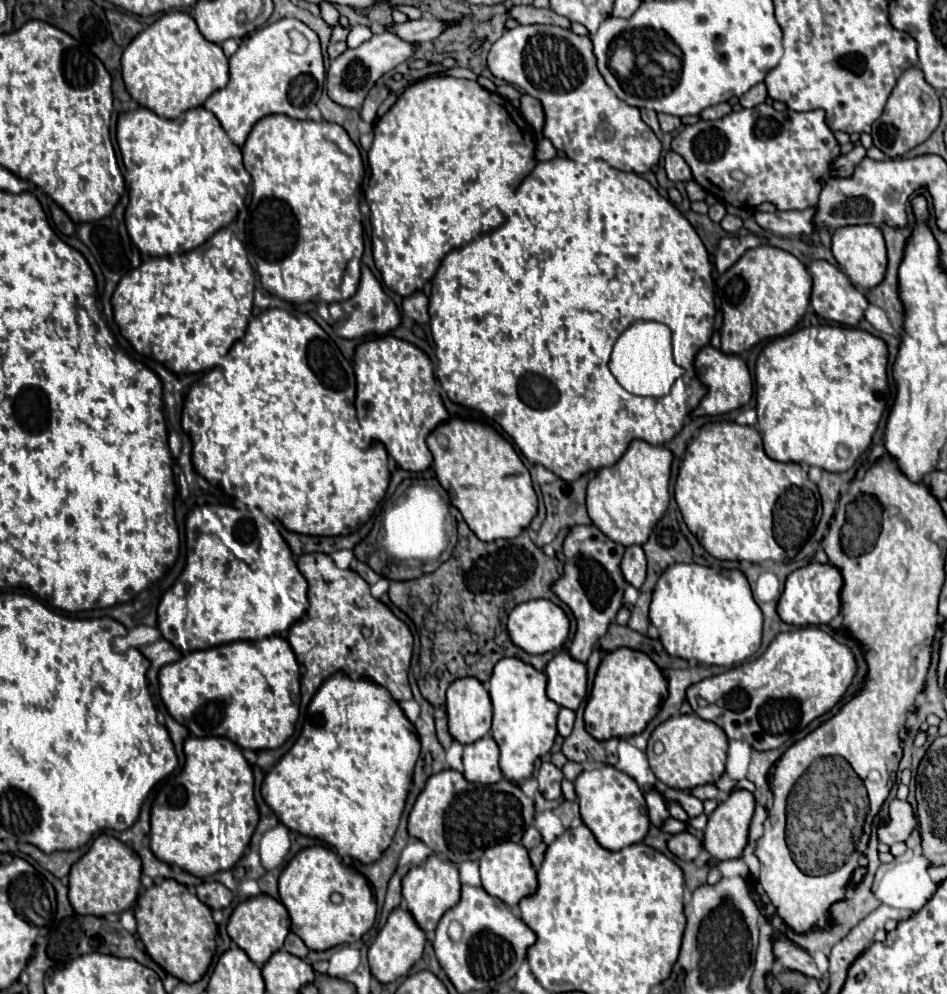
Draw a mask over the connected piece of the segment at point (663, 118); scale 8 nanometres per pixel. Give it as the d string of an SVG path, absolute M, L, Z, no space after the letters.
M659 114L659 124L661 124L661 130L663 132L675 132L675 130L679 130L683 126L681 124L681 118L667 116L667 114Z

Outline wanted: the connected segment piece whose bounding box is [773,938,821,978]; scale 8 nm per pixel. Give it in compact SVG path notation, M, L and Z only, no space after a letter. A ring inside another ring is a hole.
M773 938L773 952L775 952L775 960L785 968L803 972L813 978L821 978L821 972L817 970L813 958L799 946L795 946L789 938Z

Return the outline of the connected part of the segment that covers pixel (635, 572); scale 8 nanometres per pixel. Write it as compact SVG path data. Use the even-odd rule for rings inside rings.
M629 546L621 560L621 572L627 584L639 590L645 582L645 570L647 570L647 562L645 562L645 554L641 546Z

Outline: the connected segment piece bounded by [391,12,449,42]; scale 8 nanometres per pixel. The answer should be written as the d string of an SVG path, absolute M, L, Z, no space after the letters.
M423 12L421 20L409 20L405 24L393 24L391 32L399 34L407 42L427 42L427 40L433 40L439 34L443 34L447 30L447 26L449 26L447 22L433 18L433 16L427 16Z

